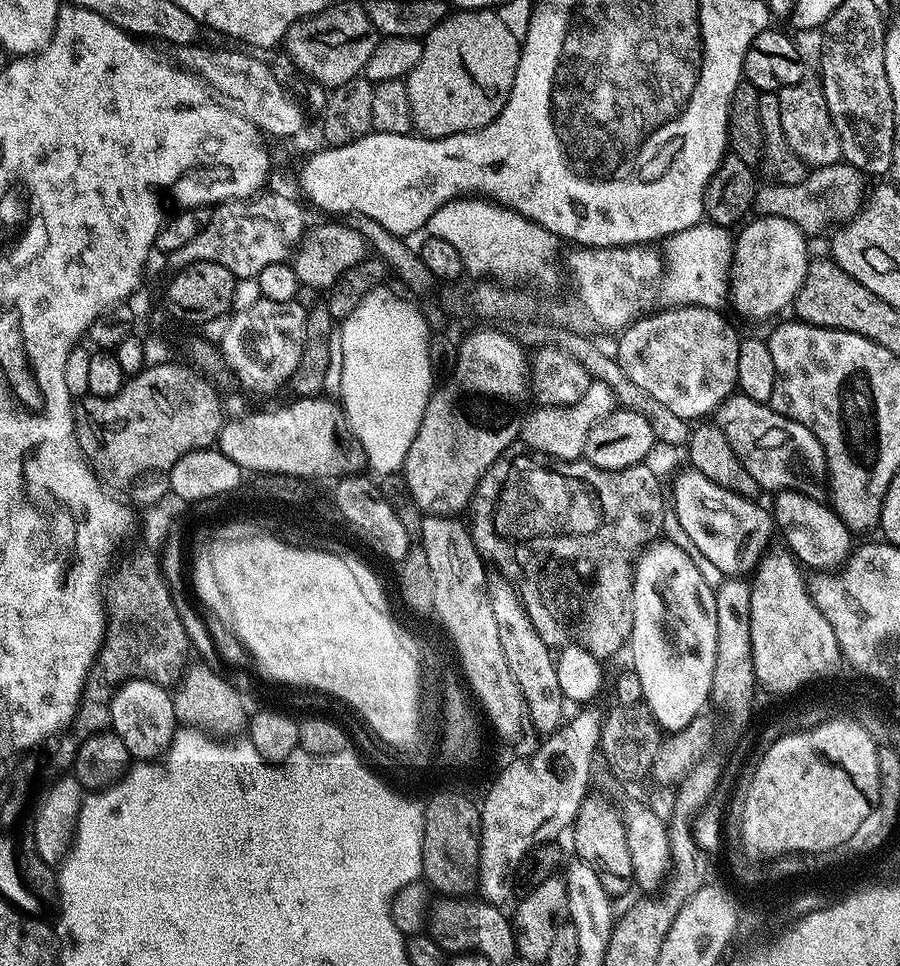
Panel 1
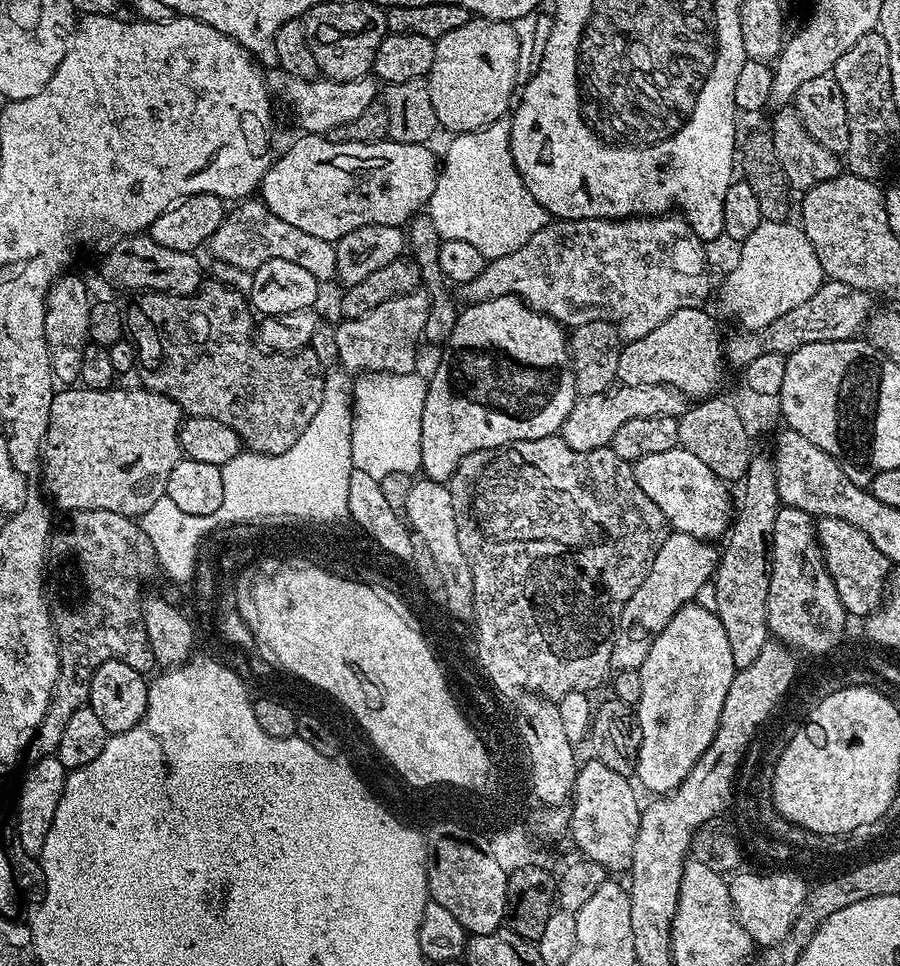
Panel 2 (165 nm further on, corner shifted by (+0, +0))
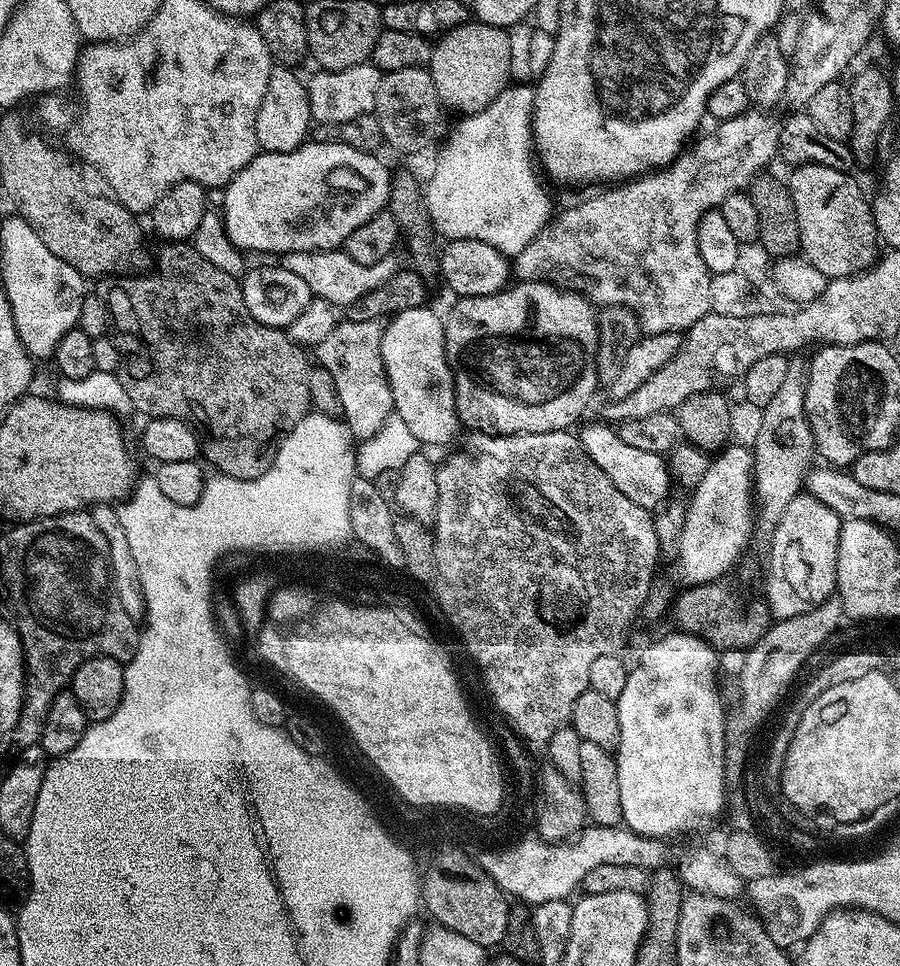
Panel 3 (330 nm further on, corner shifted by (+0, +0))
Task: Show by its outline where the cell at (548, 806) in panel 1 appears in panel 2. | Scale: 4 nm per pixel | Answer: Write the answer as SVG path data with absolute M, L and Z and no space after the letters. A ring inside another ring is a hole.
M675 530L669 531L662 542L662 550L658 550L654 558L654 566L650 566L650 574L642 578L642 586L638 586L638 590L630 594L630 602L622 606L622 614L612 632L610 665L616 672L634 671L642 666L642 662L646 662L646 654L650 654L650 646L666 622L674 618L683 604L693 603L699 597L696 595L709 587L719 560L720 552L715 543Z

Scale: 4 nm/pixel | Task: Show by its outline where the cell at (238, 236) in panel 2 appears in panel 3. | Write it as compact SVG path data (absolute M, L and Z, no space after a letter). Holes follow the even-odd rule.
M343 250L331 252L287 252L283 255L282 266L290 270L290 274L298 274L306 286L310 286L315 298L326 298L326 302L334 302L341 310L358 302L362 294L370 294L370 290L378 290L398 271L395 255L382 258L382 262L374 262L374 266L362 266L362 262L354 262Z

